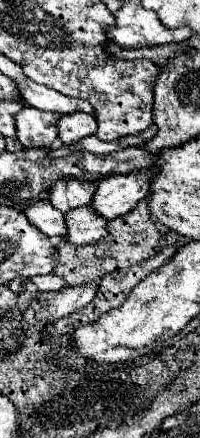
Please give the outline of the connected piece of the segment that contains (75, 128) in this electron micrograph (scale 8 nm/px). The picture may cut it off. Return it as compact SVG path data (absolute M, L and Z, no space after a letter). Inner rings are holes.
M69 113L69 115L61 115L55 127L57 127L57 137L61 139L61 143L73 145L81 141L83 137L95 135L97 121L89 113Z

